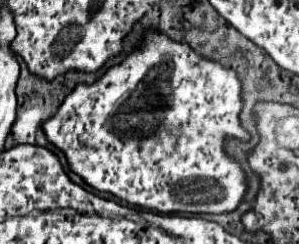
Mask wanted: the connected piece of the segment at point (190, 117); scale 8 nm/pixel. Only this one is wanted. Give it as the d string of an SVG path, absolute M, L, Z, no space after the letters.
M146 29L144 35L142 35L142 41L138 45L134 45L134 51L128 53L122 63L110 67L92 85L86 85L86 83L76 85L74 91L62 101L62 105L58 107L54 117L50 117L42 123L42 131L44 131L46 139L66 155L70 169L76 175L80 175L84 179L84 183L90 185L96 191L108 191L108 193L116 195L118 199L122 199L130 205L148 207L148 209L158 211L158 213L194 213L194 215L200 215L200 213L232 213L232 211L238 209L238 205L242 203L242 199L248 191L248 175L244 173L244 169L240 169L240 163L224 151L224 141L226 139L238 139L242 143L250 141L250 133L240 125L242 107L244 107L242 81L238 79L238 73L234 69L224 67L224 65L220 65L212 59L206 59L206 57L198 55L192 47L188 47L188 43L178 43L178 41L170 39L166 33L160 33L156 29Z

